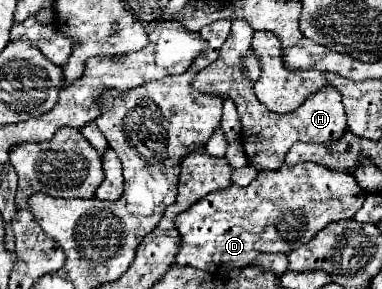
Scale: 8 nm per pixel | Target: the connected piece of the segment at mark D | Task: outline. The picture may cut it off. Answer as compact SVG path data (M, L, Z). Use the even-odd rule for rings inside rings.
M318 163L282 165L274 173L258 173L248 187L226 187L208 193L176 217L174 225L182 239L176 263L222 273L246 267L262 253L288 255L316 237L326 225L352 219L364 199L366 193L352 175L326 169Z

